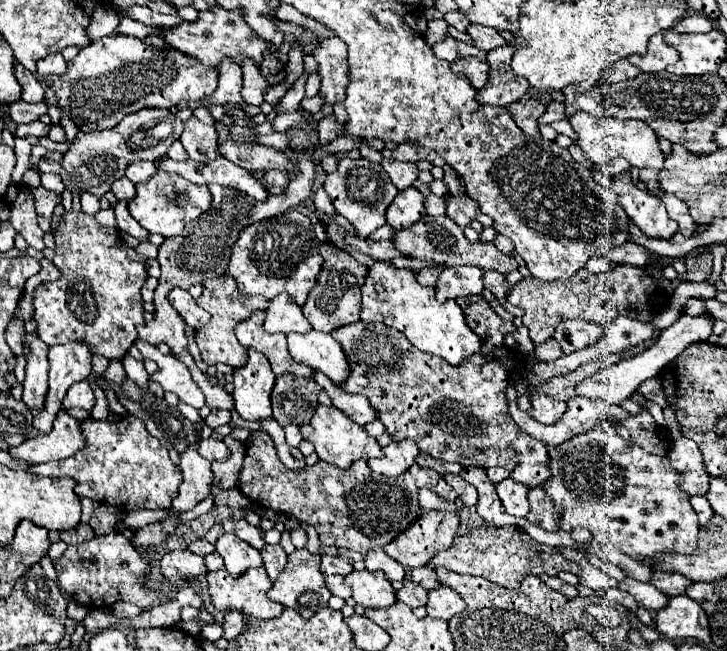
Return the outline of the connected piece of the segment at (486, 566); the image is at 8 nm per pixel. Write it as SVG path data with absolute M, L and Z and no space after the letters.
M483 524L479 528L473 528L469 534L457 534L451 548L445 552L439 552L435 558L431 558L429 566L445 566L459 574L471 574L481 576L485 580L491 580L505 588L519 588L521 580L529 574L551 574L555 576L561 570L581 574L581 566L577 562L571 562L559 554L557 548L545 546L535 542L527 532L517 530L515 526L489 526Z

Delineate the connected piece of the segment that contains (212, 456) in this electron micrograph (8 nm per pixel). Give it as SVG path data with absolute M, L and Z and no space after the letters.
M213 438L201 440L201 444L199 444L199 454L201 454L203 458L207 458L209 462L215 462L215 460L223 462L223 460L229 458L227 446L225 446L221 440L213 440Z

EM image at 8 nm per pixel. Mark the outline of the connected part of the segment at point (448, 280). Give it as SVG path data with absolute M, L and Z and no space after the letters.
M455 266L445 268L439 274L439 280L435 284L437 300L449 300L459 296L475 296L483 292L483 270L475 266Z

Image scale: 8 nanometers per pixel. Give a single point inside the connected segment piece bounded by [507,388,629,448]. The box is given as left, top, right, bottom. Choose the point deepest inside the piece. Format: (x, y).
(582, 414)

